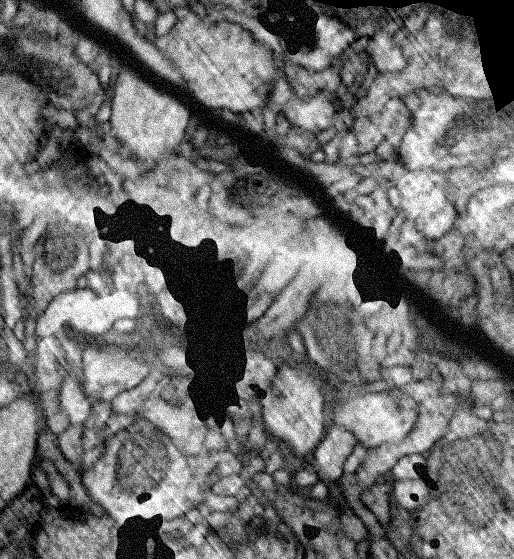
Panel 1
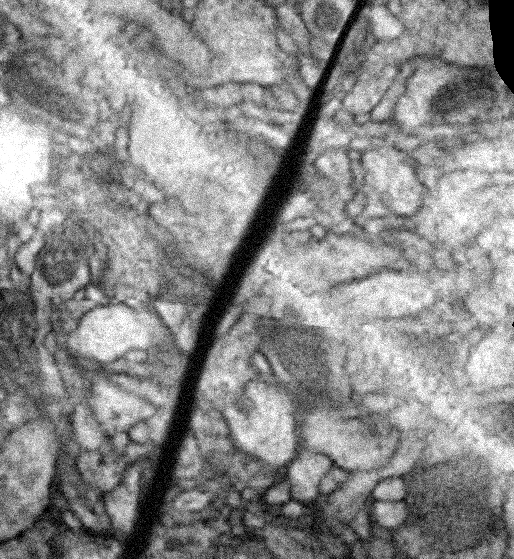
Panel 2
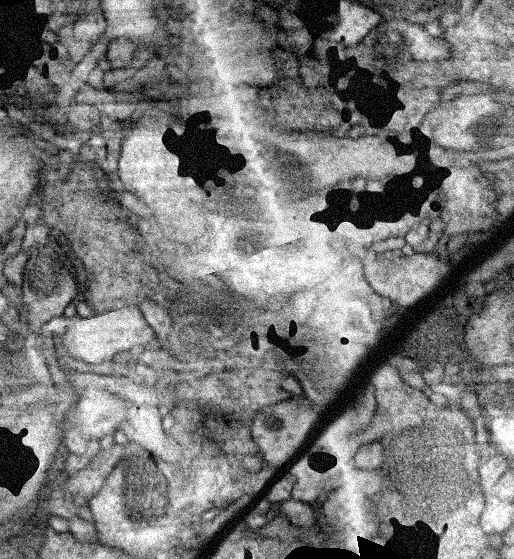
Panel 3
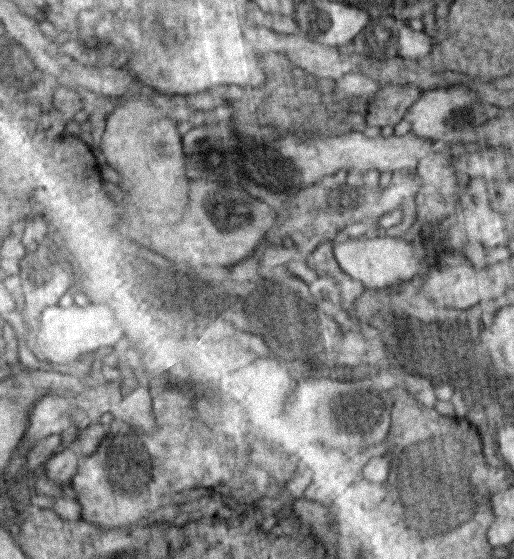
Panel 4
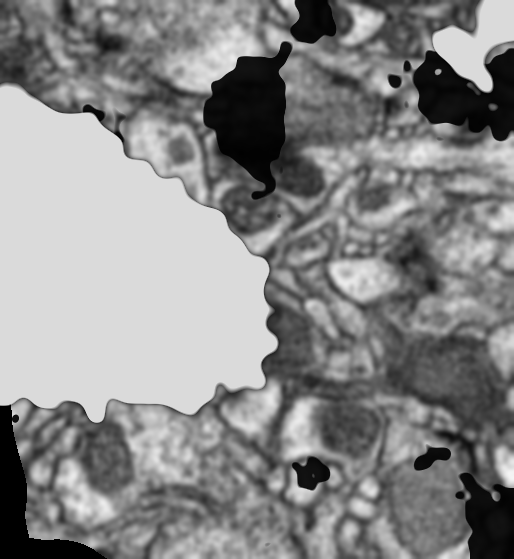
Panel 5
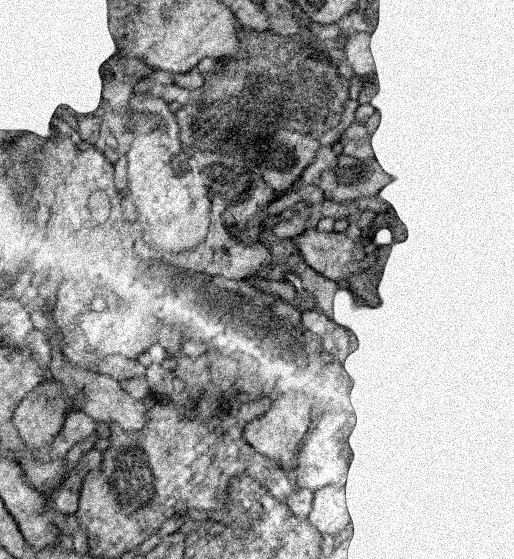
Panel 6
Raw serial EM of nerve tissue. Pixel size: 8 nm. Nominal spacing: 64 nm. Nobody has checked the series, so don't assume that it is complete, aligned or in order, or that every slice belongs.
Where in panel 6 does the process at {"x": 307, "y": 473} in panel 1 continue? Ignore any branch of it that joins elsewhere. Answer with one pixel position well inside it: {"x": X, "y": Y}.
{"x": 301, "y": 501}

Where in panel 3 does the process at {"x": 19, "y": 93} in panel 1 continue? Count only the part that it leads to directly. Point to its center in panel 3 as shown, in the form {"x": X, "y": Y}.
{"x": 3, "y": 176}

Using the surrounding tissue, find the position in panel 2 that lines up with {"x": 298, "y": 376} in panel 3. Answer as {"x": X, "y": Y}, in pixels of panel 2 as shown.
{"x": 263, "y": 352}

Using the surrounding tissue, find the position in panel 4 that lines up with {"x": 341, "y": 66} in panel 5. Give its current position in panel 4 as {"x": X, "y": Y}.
{"x": 321, "y": 66}

